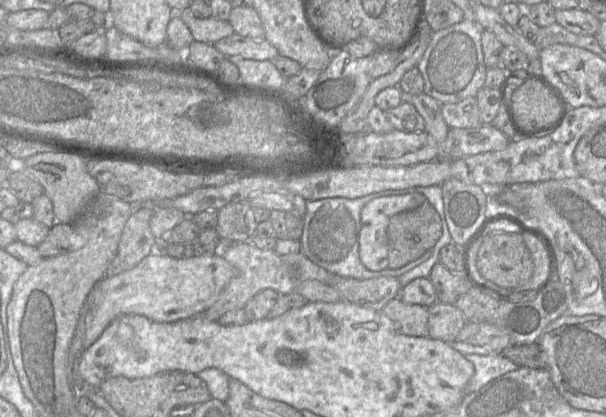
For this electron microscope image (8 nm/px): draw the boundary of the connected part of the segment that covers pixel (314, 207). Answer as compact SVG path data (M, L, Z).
M441 185L385 190L355 199L332 197L306 201L306 211L303 216L303 230L299 240L301 244L300 252L314 264L326 269L334 275L339 275L341 277L349 277L357 280L377 278L381 276L400 277L407 271L426 261L432 255L432 250L427 250L422 256L404 265L403 267L397 269L386 268L380 271L371 271L363 265L359 258L359 233L361 229L360 214L363 206L375 198L382 196L404 195L414 192L423 194L427 201L436 209L438 213L441 214L442 219L446 218L444 213Z

